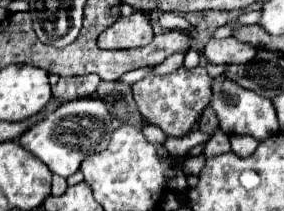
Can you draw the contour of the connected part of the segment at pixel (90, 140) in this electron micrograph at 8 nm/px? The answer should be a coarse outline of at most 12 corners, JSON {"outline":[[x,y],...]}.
{"outline":[[101,99],[59,105],[21,133],[67,179],[107,149],[119,123]]}

